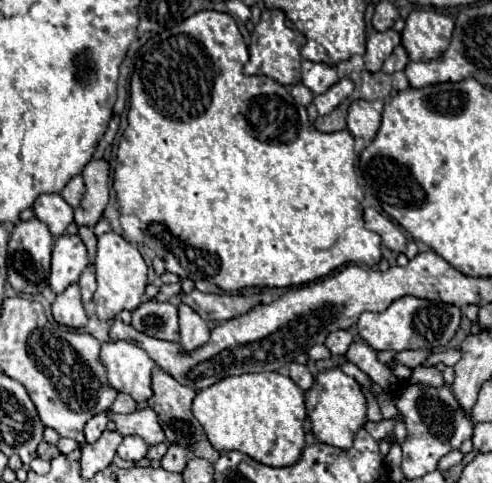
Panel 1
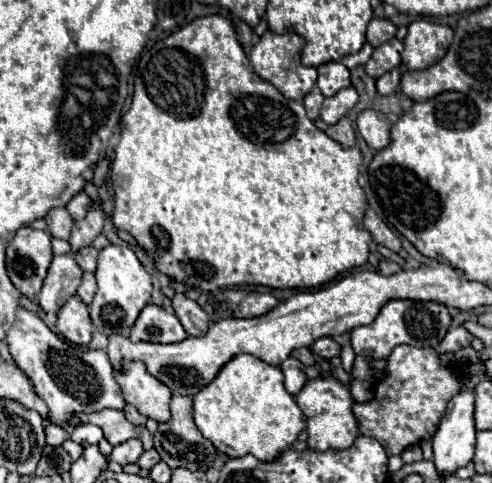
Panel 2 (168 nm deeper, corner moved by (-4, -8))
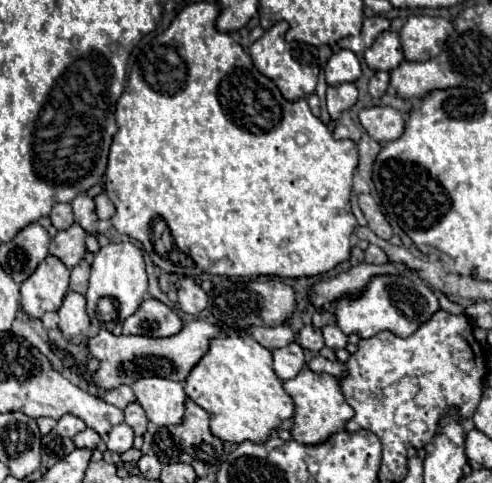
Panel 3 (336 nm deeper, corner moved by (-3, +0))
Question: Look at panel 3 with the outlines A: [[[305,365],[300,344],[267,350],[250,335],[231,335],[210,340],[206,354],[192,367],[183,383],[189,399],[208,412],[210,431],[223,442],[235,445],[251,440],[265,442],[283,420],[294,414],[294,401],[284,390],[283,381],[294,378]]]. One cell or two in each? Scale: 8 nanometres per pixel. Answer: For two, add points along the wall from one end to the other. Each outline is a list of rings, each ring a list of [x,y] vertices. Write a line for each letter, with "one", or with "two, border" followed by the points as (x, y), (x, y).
A: two, border (271, 350), (273, 372), (279, 379), (283, 380)

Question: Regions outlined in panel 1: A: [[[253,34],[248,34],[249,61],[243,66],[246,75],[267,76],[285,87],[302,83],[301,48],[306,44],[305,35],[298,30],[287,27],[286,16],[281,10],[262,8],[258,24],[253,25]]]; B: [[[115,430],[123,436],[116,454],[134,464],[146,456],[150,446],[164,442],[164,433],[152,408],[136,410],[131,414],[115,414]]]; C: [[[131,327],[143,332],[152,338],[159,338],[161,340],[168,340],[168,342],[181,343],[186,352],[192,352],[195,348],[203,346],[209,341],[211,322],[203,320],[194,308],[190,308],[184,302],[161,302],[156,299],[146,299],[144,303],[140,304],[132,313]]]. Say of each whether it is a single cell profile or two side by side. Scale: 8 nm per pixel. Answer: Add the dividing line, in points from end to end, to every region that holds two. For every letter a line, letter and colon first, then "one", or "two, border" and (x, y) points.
A: one
B: two, border (123, 437), (136, 434), (149, 447)
C: two, border (177, 302), (176, 310), (180, 342)

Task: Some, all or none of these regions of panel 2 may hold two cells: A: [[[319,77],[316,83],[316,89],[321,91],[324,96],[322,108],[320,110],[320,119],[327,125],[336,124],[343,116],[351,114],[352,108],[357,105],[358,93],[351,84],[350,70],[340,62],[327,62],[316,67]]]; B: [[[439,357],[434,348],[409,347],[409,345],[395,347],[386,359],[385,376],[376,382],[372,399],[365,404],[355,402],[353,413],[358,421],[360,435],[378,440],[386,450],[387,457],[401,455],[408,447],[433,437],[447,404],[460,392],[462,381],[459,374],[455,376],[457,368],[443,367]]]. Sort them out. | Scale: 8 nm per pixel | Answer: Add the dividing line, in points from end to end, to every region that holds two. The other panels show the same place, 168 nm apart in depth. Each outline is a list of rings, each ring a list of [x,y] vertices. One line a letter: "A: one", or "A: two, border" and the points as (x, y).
A: two, border (351, 85), (343, 87), (324, 98)
B: one

